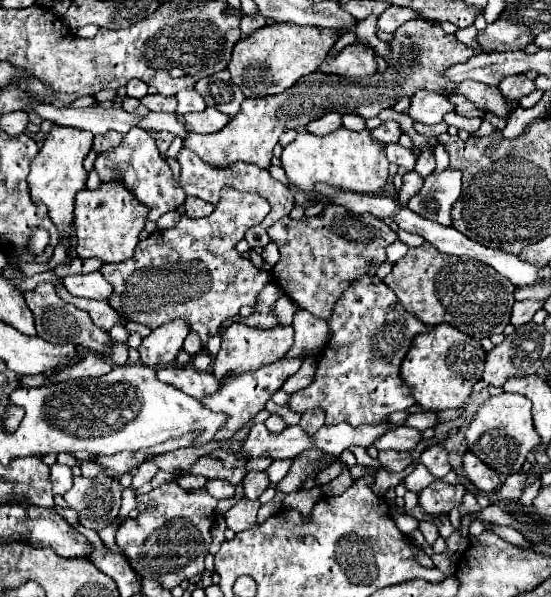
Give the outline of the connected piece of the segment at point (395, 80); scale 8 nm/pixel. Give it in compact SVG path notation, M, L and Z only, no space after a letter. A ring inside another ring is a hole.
M410 19L402 27L398 27L398 31L394 31L394 39L390 45L392 45L392 51L390 51L392 59L390 59L384 75L376 73L376 75L370 75L364 79L350 79L350 77L326 75L322 71L310 73L310 75L302 77L294 87L290 87L278 95L244 99L240 113L234 115L222 131L216 131L210 135L190 133L184 139L184 147L198 153L198 157L204 163L210 163L212 167L230 167L236 161L246 161L246 163L252 163L252 165L266 169L272 161L272 151L284 131L306 127L306 123L320 119L322 115L326 115L330 111L356 113L366 119L376 117L382 109L392 107L404 95L412 97L414 91L418 91L418 89L428 89L428 91L456 89L454 93L462 93L480 111L490 111L500 119L510 117L512 109L496 87L490 87L484 83L474 83L474 81L464 81L462 85L454 85L442 77L444 69L448 69L456 63L468 61L474 55L474 51L470 47L466 47L464 43L460 43L454 35L444 33L438 25L434 25L430 21L422 21L422 19Z

